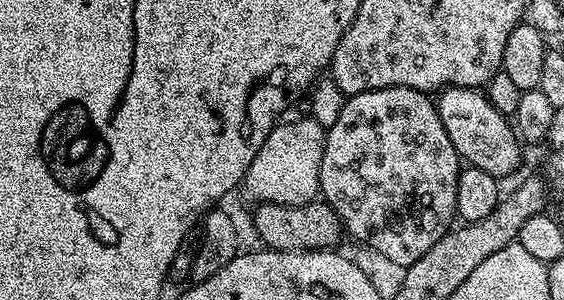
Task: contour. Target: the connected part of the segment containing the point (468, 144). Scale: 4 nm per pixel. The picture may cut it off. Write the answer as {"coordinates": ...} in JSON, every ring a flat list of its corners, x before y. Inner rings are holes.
{"coordinates":[[446,88,437,95,435,108,459,157,467,165,499,178,519,168,522,146,517,133,507,117,491,105,485,93,473,88]]}

